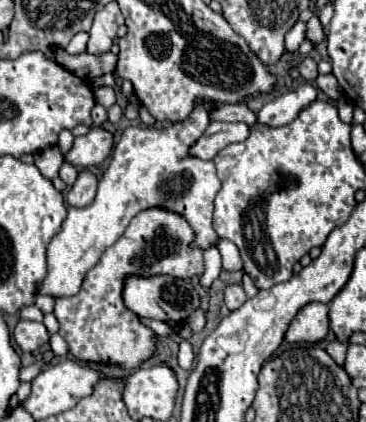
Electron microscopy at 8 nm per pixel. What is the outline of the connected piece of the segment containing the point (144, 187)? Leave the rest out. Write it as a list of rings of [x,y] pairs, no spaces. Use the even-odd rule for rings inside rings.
[[[195,99],[193,111],[183,121],[177,121],[169,127],[127,127],[123,131],[119,143],[113,149],[109,167],[99,181],[95,201],[87,207],[69,207],[61,231],[49,243],[47,277],[43,279],[39,293],[53,297],[77,295],[85,271],[89,271],[101,253],[123,235],[125,227],[139,211],[151,207],[169,209],[185,217],[195,233],[191,247],[203,251],[217,245],[219,235],[211,225],[211,217],[213,199],[221,189],[221,181],[215,173],[213,161],[203,161],[189,153],[191,145],[195,145],[209,127],[209,115],[217,107],[219,103],[213,99]],[[205,103],[209,103],[211,109],[205,109]]]

